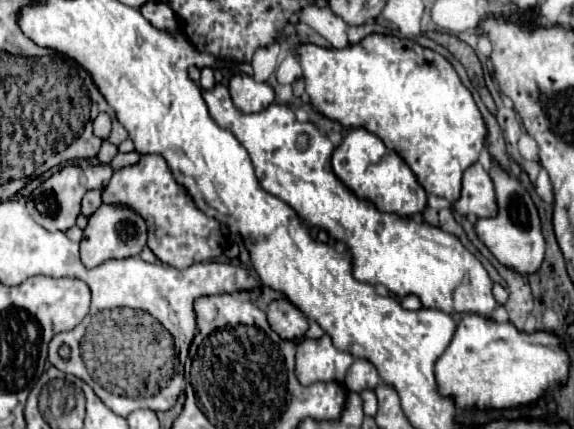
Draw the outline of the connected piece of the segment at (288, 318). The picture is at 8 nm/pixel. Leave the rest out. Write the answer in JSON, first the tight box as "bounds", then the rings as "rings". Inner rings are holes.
{"bounds":[267,298,309,342],"rings":[[[285,298],[271,302],[271,306],[267,310],[267,318],[269,318],[271,328],[283,340],[291,340],[291,342],[301,342],[309,328],[307,318]]]}

